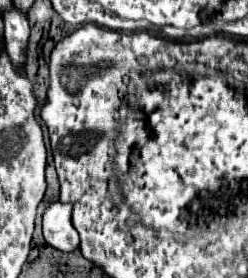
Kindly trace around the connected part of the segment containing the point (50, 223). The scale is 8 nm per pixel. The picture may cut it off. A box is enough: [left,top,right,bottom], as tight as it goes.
[43,200,79,252]

